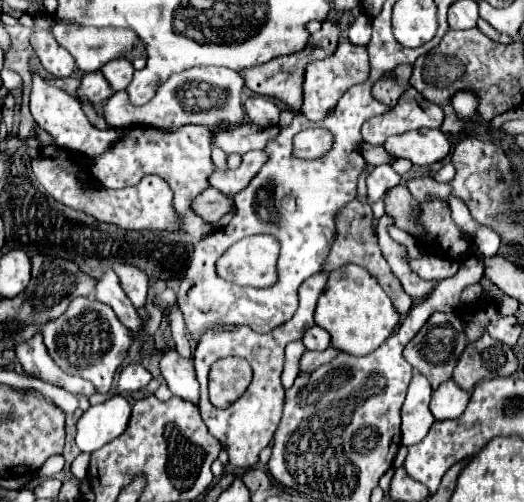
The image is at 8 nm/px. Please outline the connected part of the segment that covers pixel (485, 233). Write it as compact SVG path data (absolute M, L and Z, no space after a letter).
M478 226L476 236L474 236L474 248L478 256L490 258L500 250L500 238L494 230L486 228L486 226Z

